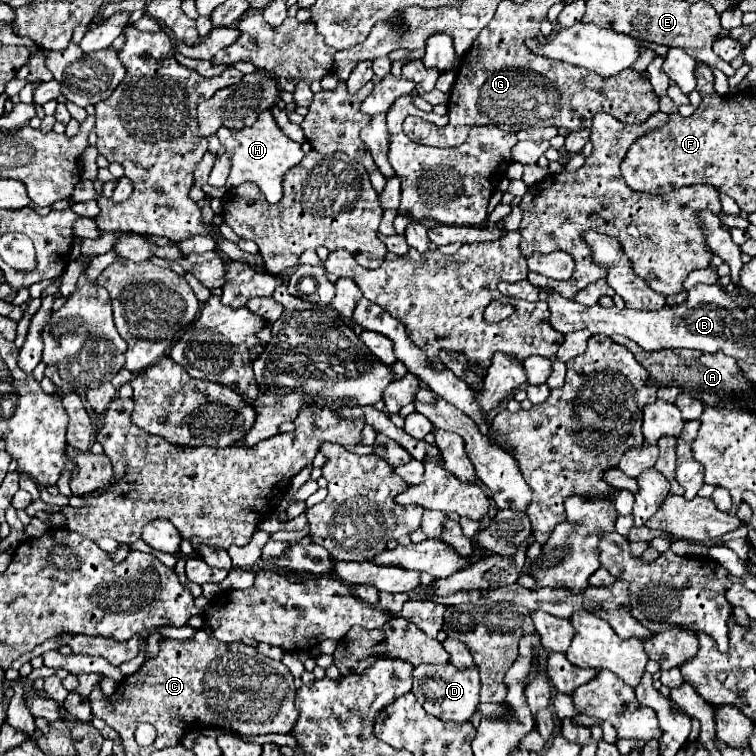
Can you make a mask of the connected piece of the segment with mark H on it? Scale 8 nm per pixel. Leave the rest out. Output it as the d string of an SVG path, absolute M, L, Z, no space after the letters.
M266 110L266 114L260 114L258 122L254 122L254 126L250 128L242 128L242 130L222 128L216 134L222 146L226 148L226 152L232 152L232 170L226 188L234 188L242 182L256 182L262 188L268 202L276 204L282 198L282 176L286 174L286 170L290 170L304 158L300 144L296 144L294 140L290 140L280 132L270 110Z

